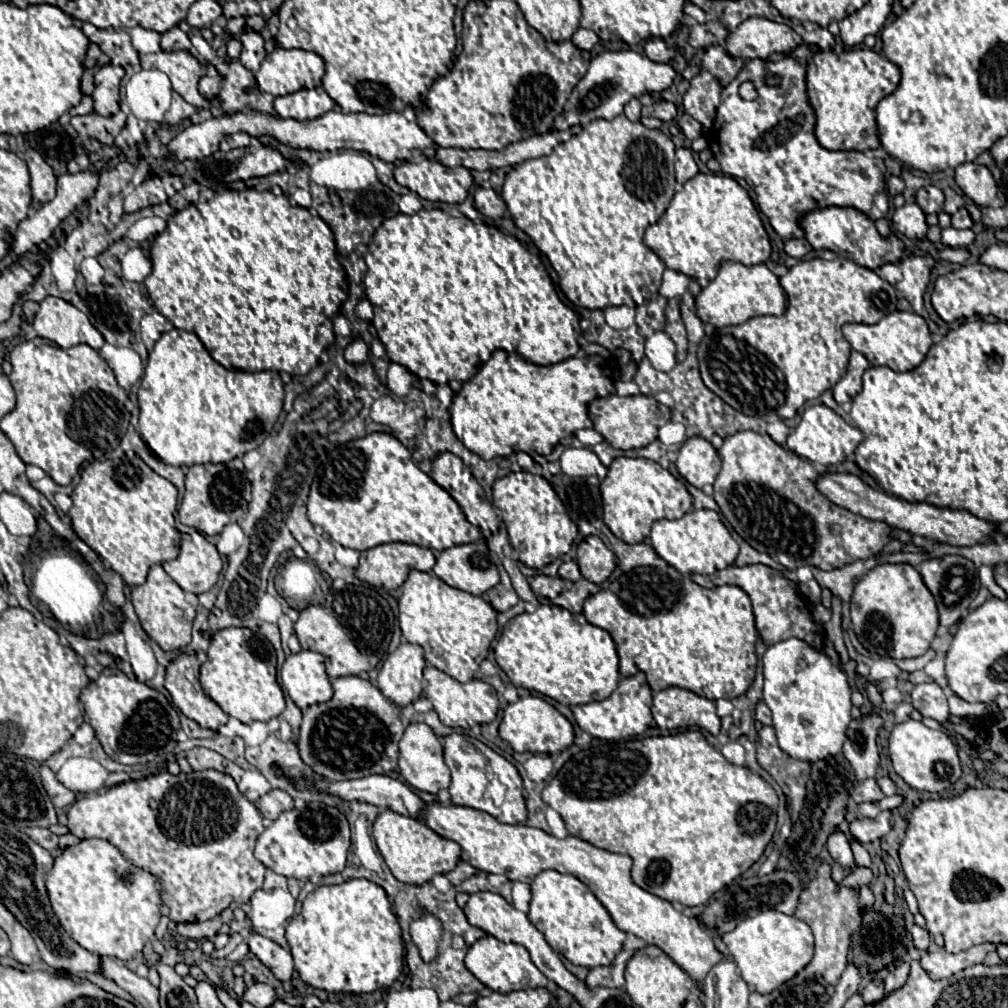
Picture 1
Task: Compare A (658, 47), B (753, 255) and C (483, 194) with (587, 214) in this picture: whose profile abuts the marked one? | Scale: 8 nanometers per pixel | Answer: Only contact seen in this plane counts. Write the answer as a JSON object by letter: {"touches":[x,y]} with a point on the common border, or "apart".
{"A":"apart","B":{"touches":[651,225]},"C":{"touches":[504,202]}}

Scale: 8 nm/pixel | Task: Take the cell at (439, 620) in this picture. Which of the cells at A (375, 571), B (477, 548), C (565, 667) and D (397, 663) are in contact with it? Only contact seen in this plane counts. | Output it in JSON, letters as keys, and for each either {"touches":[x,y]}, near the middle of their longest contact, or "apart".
{"A":{"touches":[409,572]},"B":{"touches":[456,587]},"C":{"touches":[495,640]},"D":{"touches":[420,646]}}

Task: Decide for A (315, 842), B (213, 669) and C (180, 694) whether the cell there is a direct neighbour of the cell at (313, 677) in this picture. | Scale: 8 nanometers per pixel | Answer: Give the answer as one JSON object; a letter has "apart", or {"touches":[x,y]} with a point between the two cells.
{"A":"apart","B":{"touches":[279,681]},"C":"apart"}

